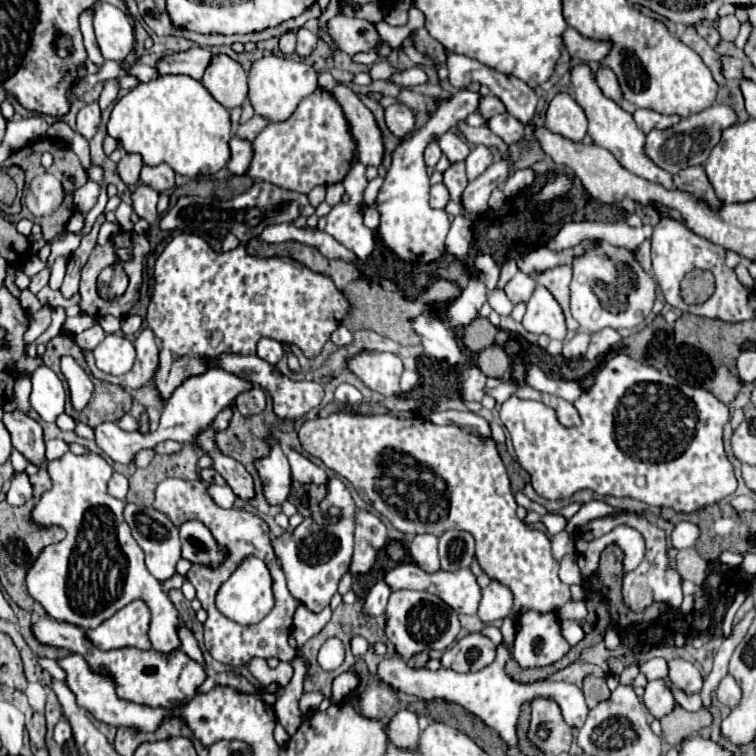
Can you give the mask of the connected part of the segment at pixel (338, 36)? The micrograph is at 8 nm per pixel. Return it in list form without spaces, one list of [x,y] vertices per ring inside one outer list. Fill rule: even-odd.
[[[337,16],[329,20],[329,34],[333,36],[333,42],[337,44],[339,50],[345,50],[349,56],[357,52],[369,52],[377,46],[377,56],[379,58],[389,58],[391,46],[385,44],[379,38],[379,32],[375,24],[353,18],[353,16]]]

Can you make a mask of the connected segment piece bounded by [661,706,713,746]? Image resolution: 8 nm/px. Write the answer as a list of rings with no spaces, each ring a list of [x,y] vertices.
[[[675,706],[671,714],[667,714],[667,716],[661,718],[663,736],[673,746],[673,744],[683,742],[683,738],[689,738],[689,736],[697,734],[701,728],[709,726],[711,720],[713,720],[713,716],[707,710],[687,712],[681,706]]]

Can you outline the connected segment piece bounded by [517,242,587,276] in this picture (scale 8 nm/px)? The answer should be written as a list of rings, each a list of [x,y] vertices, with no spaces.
[[[581,242],[581,244],[577,244],[577,246],[573,246],[573,248],[565,250],[565,252],[559,252],[559,254],[551,252],[551,250],[547,250],[543,246],[539,250],[533,250],[533,252],[525,254],[525,256],[517,258],[517,266],[519,266],[519,270],[535,276],[535,272],[547,270],[547,268],[553,268],[553,266],[559,266],[559,264],[571,264],[573,256],[583,254],[585,246],[587,246],[587,242]]]

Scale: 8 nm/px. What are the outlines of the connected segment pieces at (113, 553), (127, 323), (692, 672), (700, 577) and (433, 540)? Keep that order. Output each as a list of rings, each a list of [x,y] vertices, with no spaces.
[[[67,452],[59,460],[51,460],[47,464],[49,476],[53,480],[53,488],[41,496],[41,500],[35,504],[35,508],[29,514],[29,520],[35,526],[61,526],[67,536],[49,548],[41,552],[37,562],[27,572],[27,588],[29,594],[45,608],[45,612],[57,620],[75,624],[81,630],[91,630],[109,620],[117,610],[125,608],[127,604],[135,600],[143,600],[151,610],[151,624],[149,624],[149,640],[157,652],[171,654],[179,650],[179,628],[181,618],[167,596],[163,592],[163,586],[157,578],[151,576],[151,572],[145,566],[143,550],[135,544],[131,530],[127,528],[127,522],[123,520],[123,502],[117,498],[111,498],[107,492],[107,482],[113,476],[111,466],[97,454],[89,456],[75,456],[73,452]]]
[[[125,316],[125,318],[121,320],[121,330],[123,330],[123,334],[131,338],[131,336],[141,328],[141,322],[143,322],[141,316]]]
[[[673,658],[667,662],[667,666],[669,666],[669,678],[677,688],[683,688],[687,694],[701,692],[703,678],[695,664],[691,664],[689,660]]]
[[[693,548],[689,552],[687,550],[677,552],[677,570],[683,580],[691,580],[695,584],[703,584],[707,578],[707,562],[699,558],[699,554]]]
[[[417,534],[409,544],[409,554],[414,563],[426,572],[433,573],[440,569],[440,563],[427,563],[437,558],[437,536],[433,534]]]

